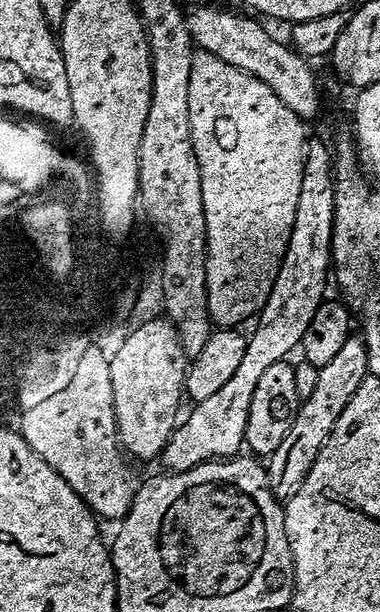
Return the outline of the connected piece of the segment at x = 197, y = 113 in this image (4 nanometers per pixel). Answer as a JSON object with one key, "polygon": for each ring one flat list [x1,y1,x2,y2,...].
{"polygon":[[201,53,190,72,190,128,192,150,196,153,202,180,202,204,206,216,208,241,208,297,211,305,232,306,240,294,244,277,268,258,272,249,287,239,298,208,298,191,304,171,305,123,262,80,245,70,234,68,210,54]]}

